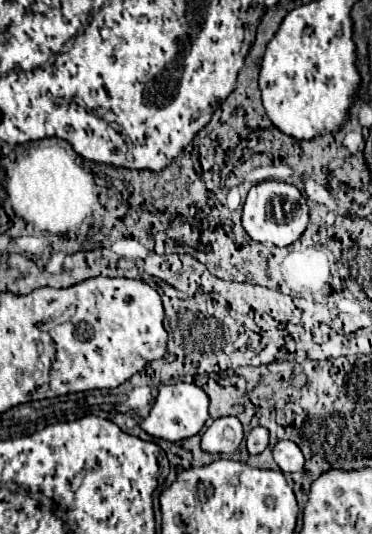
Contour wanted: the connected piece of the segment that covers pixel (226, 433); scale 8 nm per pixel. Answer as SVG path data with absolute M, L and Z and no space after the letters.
M236 417L216 419L202 435L202 449L214 455L230 455L242 441L242 423Z

